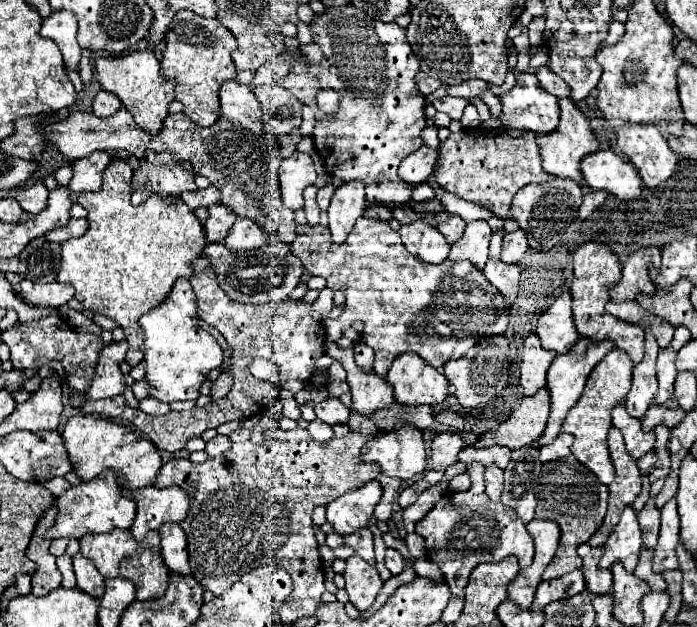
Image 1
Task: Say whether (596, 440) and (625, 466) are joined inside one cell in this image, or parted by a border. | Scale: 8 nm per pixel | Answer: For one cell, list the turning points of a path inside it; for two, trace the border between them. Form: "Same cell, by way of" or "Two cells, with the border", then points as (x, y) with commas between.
Two cells, with the border (608, 486), (610, 483), (614, 482), (616, 476), (614, 464), (612, 463), (609, 454), (607, 442), (609, 430), (613, 426)

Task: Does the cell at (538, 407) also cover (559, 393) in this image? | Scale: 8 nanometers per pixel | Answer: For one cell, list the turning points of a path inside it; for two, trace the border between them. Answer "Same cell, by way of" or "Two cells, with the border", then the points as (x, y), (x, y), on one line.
Two cells, with the border (531, 446), (544, 433), (549, 417), (550, 394), (547, 388), (545, 388)

